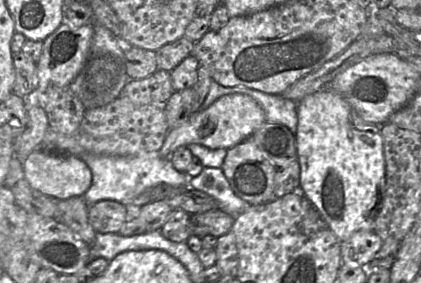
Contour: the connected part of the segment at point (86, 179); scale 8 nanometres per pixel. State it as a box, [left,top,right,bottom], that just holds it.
[22,148,92,200]

